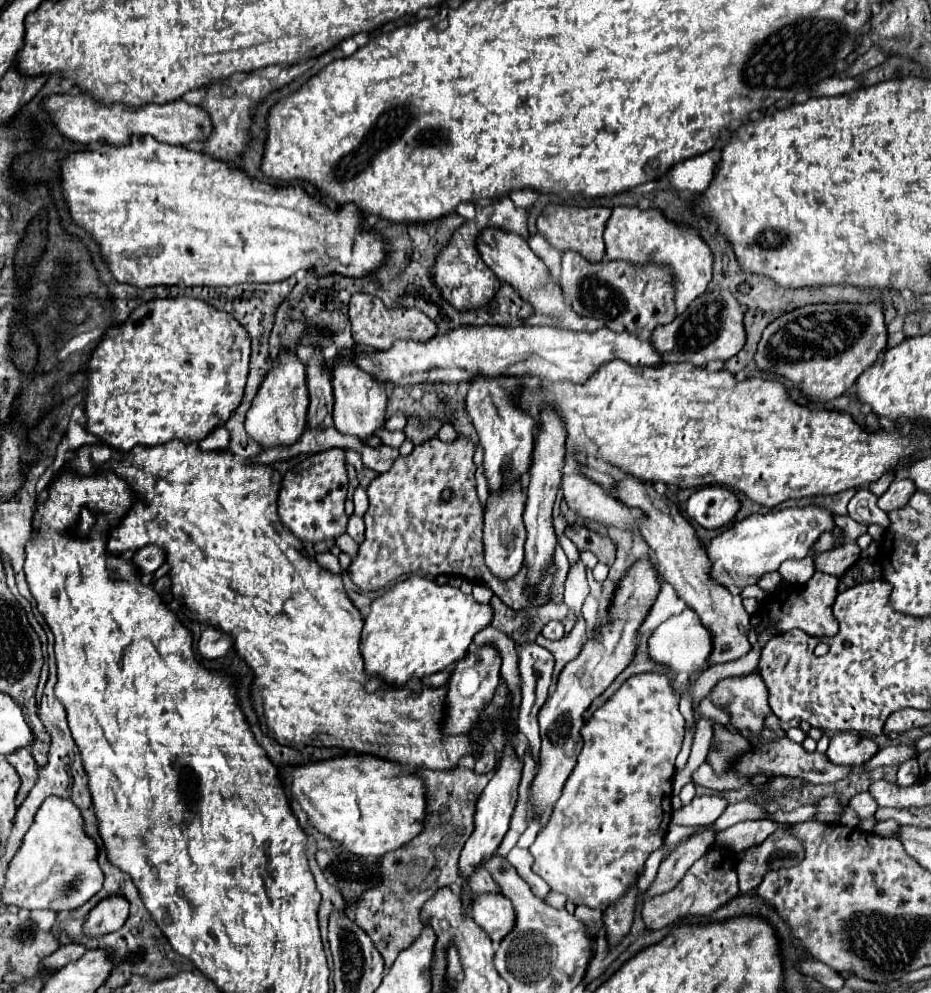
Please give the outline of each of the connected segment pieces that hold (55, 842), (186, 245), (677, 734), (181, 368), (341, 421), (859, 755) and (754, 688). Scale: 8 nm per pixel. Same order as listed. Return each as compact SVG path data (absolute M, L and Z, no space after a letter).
M48 797L34 815L22 845L8 863L6 883L2 887L2 903L26 911L74 911L102 889L104 875L98 867L96 843L86 837L82 817L70 799Z
M132 135L128 145L70 153L60 161L60 179L72 221L92 235L114 279L140 289L180 283L208 287L274 283L292 277L298 269L362 277L380 267L386 255L380 235L358 231L362 217L356 205L332 211L306 195L300 185L280 187L256 181L224 161L160 143L150 135Z
M644 673L630 677L580 731L584 747L578 763L568 777L546 827L530 847L534 873L540 875L552 891L566 895L574 905L608 909L618 903L644 873L648 855L664 843L670 825L674 761L684 739L684 717L678 711L678 695L666 675Z
M176 297L176 299L152 299L146 303L140 303L128 319L120 325L120 331L116 335L106 335L92 351L88 363L86 363L86 375L88 375L88 387L86 387L86 397L84 397L84 411L86 411L86 429L100 437L102 443L120 449L122 453L132 451L136 445L162 445L172 439L192 443L204 439L214 427L222 425L228 421L232 411L240 405L242 395L244 395L244 385L248 377L248 359L250 359L250 337L246 335L246 329L226 311L220 311L200 299L194 297Z
M342 363L332 373L334 381L334 427L342 435L354 435L358 439L372 437L386 423L386 385L378 383L372 375L366 375L354 363Z
M838 733L832 737L826 755L836 765L862 765L876 751L878 745L870 737L858 733Z
M758 673L728 677L714 685L710 699L716 707L724 707L730 713L730 725L748 737L760 737L764 729L764 719L770 715L770 691Z

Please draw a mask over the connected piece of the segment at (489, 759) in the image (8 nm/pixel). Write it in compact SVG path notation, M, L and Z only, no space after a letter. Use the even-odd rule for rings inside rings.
M478 755L476 757L476 767L474 767L474 771L480 775L484 775L484 773L490 773L492 769L496 767L496 755Z

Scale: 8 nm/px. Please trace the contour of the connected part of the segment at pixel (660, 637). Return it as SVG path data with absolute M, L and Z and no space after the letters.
M686 607L680 615L672 615L672 617L668 617L652 635L650 635L650 639L648 639L648 655L650 655L650 659L652 661L656 661L656 663L660 663L660 665L666 665L668 669L672 669L674 671L674 675L694 675L700 667L706 667L706 657L710 655L710 653L706 653L706 655L694 655L694 653L690 653L690 649L710 649L710 631L706 631L706 627L702 627L702 621L698 619L698 615L690 609L690 607Z

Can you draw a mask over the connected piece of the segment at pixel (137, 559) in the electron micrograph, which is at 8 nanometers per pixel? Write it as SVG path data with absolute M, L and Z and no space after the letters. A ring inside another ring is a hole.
M156 545L142 547L140 551L134 553L132 563L136 565L136 569L140 571L142 577L148 577L164 563L164 551L160 547L156 547Z

